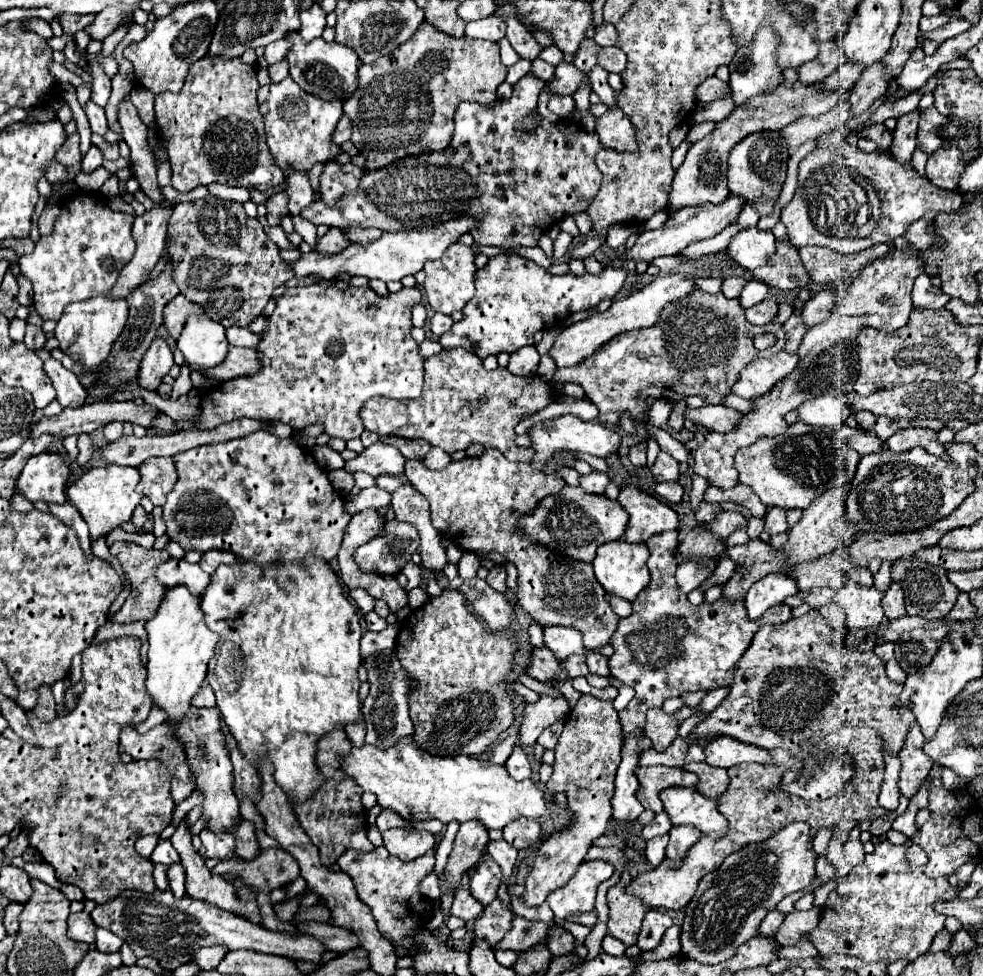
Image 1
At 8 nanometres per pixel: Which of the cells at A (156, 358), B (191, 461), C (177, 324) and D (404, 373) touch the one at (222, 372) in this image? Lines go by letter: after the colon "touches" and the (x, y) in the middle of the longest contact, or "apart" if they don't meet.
A: apart
B: apart
C: apart
D: touches (248, 375)

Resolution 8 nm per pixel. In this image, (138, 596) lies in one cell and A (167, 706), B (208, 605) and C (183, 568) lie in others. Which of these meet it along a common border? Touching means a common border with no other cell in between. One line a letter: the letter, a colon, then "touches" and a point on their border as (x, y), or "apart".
A: touches (158, 606)
B: apart
C: touches (156, 575)

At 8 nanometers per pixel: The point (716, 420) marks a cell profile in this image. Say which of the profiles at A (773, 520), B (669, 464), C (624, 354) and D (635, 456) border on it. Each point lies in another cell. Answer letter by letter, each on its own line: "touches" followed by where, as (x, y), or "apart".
A: apart
B: apart
C: touches (713, 404)
D: apart

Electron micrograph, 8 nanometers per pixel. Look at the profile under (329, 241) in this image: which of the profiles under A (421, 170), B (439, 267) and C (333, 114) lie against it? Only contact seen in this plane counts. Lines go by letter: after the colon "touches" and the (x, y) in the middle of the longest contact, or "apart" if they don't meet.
A: touches (338, 227)
B: apart
C: apart

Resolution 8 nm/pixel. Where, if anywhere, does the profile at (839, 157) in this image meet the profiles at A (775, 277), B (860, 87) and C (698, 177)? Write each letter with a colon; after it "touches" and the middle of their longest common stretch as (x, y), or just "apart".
A: touches (792, 244)
B: apart
C: apart

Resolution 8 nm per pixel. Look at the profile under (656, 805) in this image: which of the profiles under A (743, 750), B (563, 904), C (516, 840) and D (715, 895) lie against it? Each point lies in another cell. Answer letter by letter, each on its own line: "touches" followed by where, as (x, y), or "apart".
A: apart
B: apart
C: apart
D: apart

